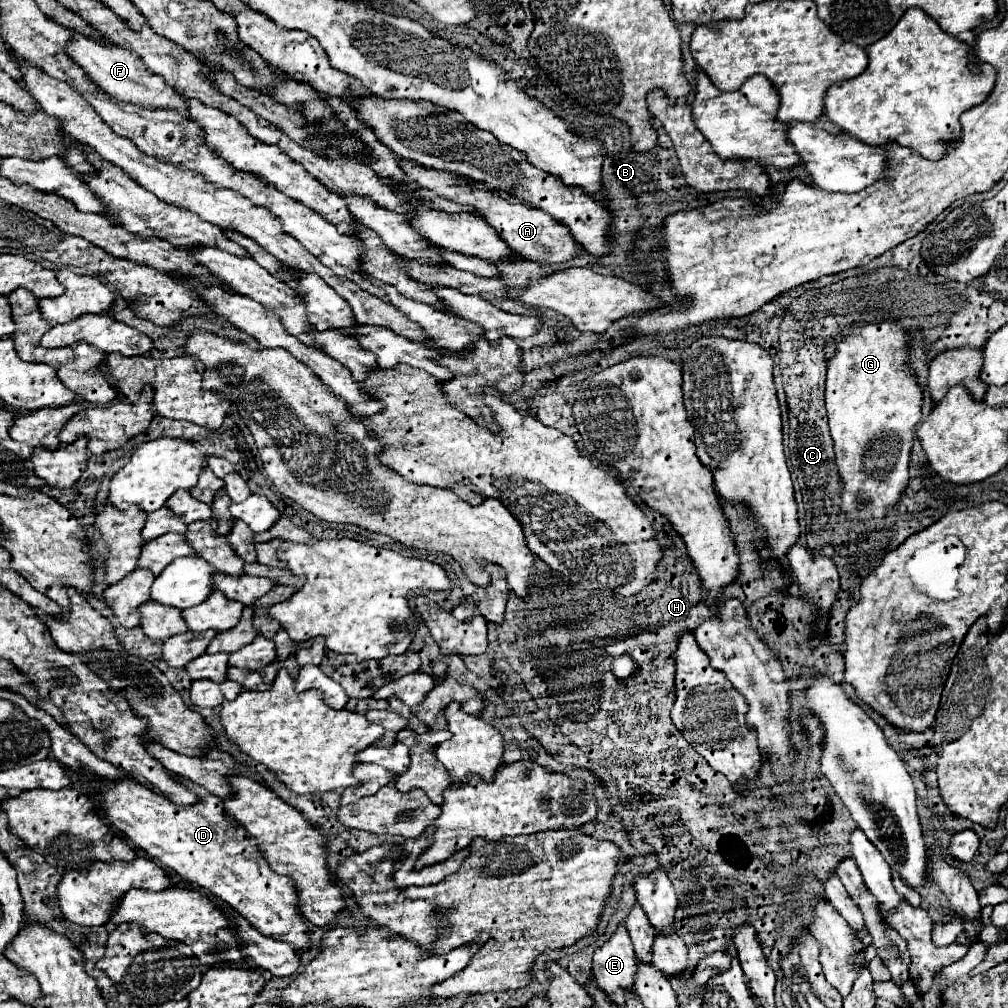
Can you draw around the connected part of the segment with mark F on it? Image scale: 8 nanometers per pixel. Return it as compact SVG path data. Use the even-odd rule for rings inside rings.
M73 31L73 39L67 45L67 53L73 57L73 61L77 61L85 73L101 87L107 89L109 95L115 95L121 101L129 101L135 105L147 105L147 107L173 107L179 111L187 111L187 103L183 101L183 97L169 87L163 77L151 73L143 61L139 61L139 57L135 57L135 53L119 47L119 45L101 45L95 43L89 37L83 37L79 33Z

